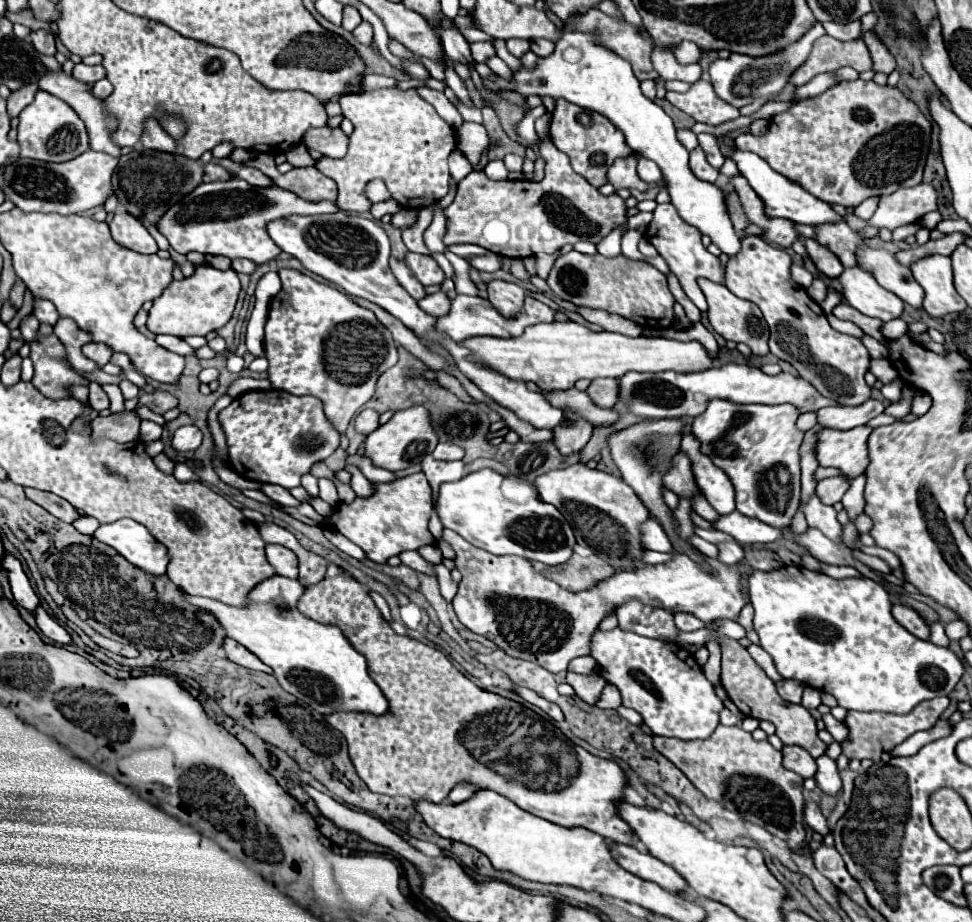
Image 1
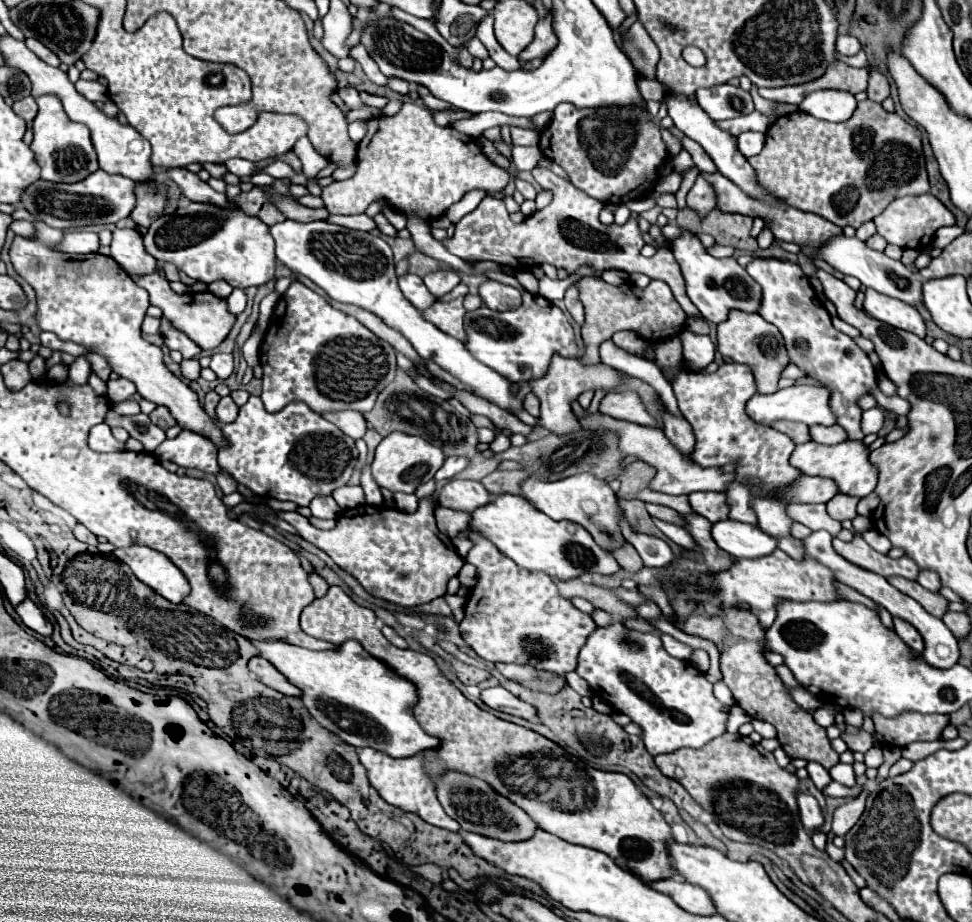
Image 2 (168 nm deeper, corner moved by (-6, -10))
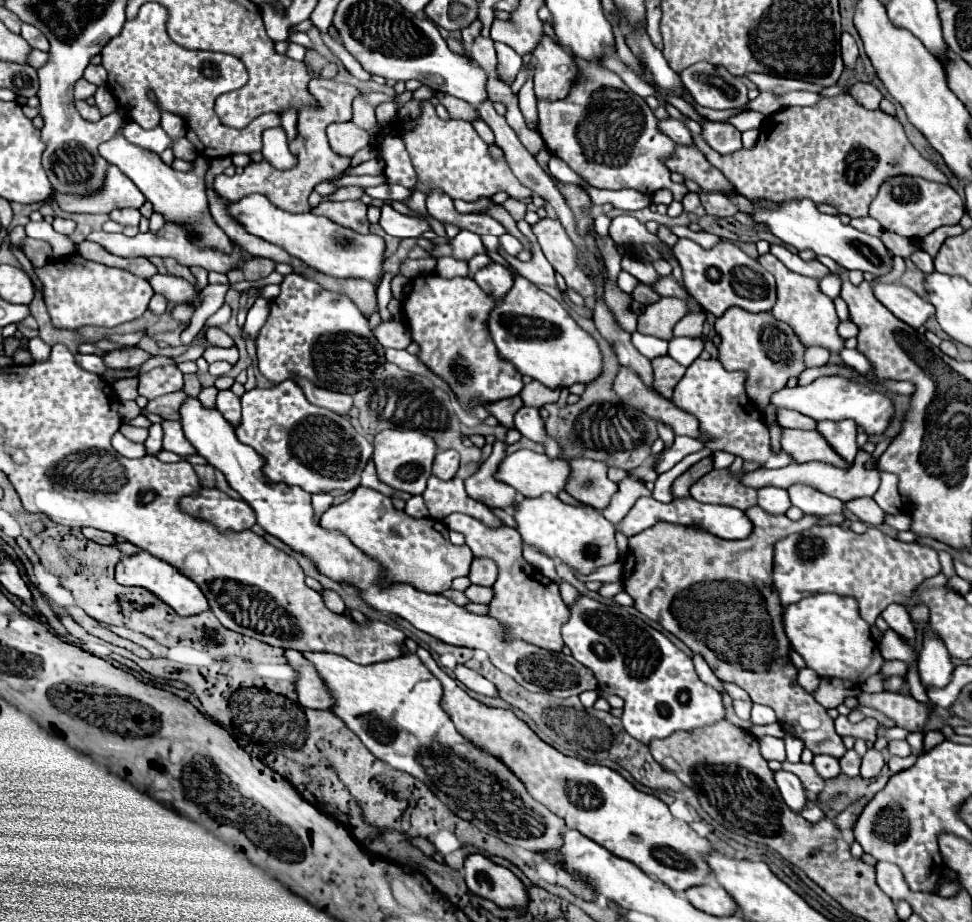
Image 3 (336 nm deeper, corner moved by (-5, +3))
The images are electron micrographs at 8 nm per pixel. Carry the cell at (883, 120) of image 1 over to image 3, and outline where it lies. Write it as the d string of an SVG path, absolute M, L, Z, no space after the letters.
M850 93L822 97L818 105L790 107L766 117L758 143L752 149L720 155L700 135L694 135L694 145L712 167L722 171L738 193L750 199L766 197L778 203L812 199L814 203L834 205L848 217L866 217L878 187L888 177L916 175L928 181L948 183L948 177L910 145L896 117L880 109L864 109Z

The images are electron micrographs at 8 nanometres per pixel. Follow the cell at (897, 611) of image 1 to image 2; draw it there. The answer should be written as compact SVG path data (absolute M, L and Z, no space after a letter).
M893 618L893 628L895 628L897 636L899 636L911 650L915 650L917 654L923 652L923 638L921 638L921 634L915 630L915 626L911 626L909 622L903 622L903 620L899 620L899 618Z

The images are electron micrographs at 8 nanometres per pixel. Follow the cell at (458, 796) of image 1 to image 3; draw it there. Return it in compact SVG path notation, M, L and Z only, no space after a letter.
M407 637L405 645L409 648L408 655L402 655L402 657L392 659L392 661L382 661L382 663L366 665L366 667L364 667L364 665L350 663L346 657L340 657L340 655L334 655L334 653L304 653L304 655L306 655L306 659L310 659L310 661L316 665L316 669L318 669L318 673L322 675L326 687L332 691L332 695L334 695L334 699L336 699L336 705L334 705L332 711L360 737L360 741L370 749L370 753L374 753L374 757L378 757L380 761L388 763L390 767L400 769L400 771L406 771L406 773L410 773L412 777L416 777L416 779L420 779L422 783L426 783L426 785L430 787L430 791L432 791L444 805L448 805L458 817L470 821L470 823L472 823L474 827L478 827L480 831L490 833L490 835L496 835L496 837L500 837L504 843L508 843L508 845L518 845L518 847L522 847L522 849L526 849L526 851L532 851L532 853L548 853L548 851L552 851L552 853L556 853L554 863L560 865L560 867L566 867L566 865L562 865L562 853L560 853L560 847L562 847L562 833L564 833L564 829L566 829L566 823L562 823L562 817L554 815L554 813L552 813L550 809L546 809L542 803L534 801L534 799L530 797L530 793L526 791L526 787L522 785L522 781L520 781L514 773L510 773L510 771L506 769L506 765L502 765L502 761L498 761L498 757L494 757L492 753L486 753L486 751L478 749L472 741L468 741L466 737L462 737L462 733L456 731L452 719L446 715L446 711L444 711L442 705L440 705L442 695L444 695L442 683L440 683L438 679L434 679L432 673L426 669L426 665L418 659L418 655L416 654L417 643Z

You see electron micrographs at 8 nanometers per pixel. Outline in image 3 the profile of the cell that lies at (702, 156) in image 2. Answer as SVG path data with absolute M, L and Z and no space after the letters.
M672 117L658 121L658 129L662 129L662 133L666 133L678 145L692 145L694 143L692 133L688 131L688 127L682 121L676 121Z

